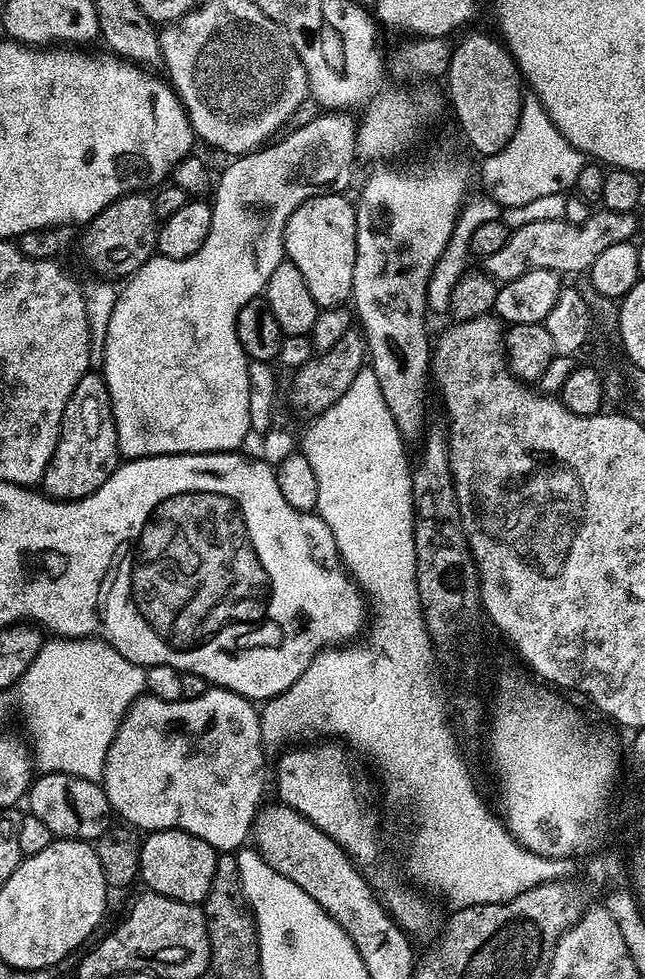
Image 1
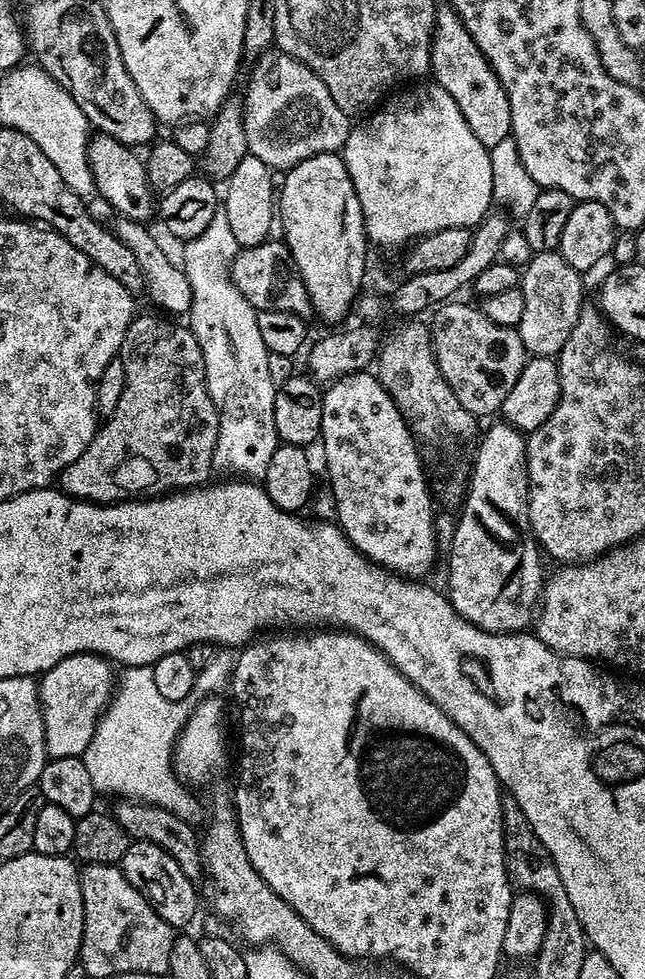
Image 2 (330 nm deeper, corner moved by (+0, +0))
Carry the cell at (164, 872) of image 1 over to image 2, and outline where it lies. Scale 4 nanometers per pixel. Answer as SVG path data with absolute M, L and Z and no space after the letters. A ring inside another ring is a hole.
M137 840L129 843L126 854L120 859L118 867L130 882L130 886L134 886L134 890L141 892L150 902L150 906L156 911L158 918L162 918L162 922L166 922L174 930L187 929L184 927L196 916L196 896L198 900L198 888L192 879L186 874L182 874L182 866L178 866L178 862L174 862L171 854L158 846L154 846L149 840Z

